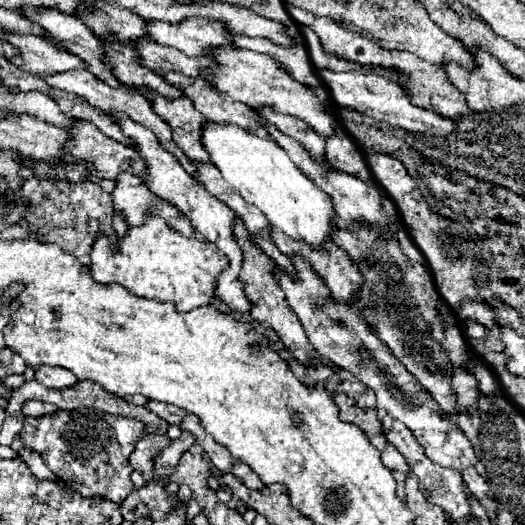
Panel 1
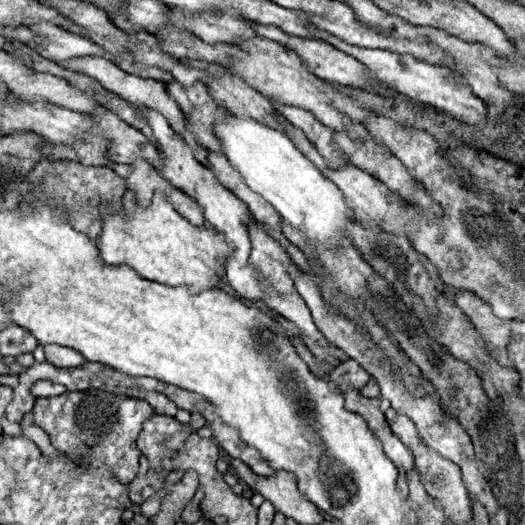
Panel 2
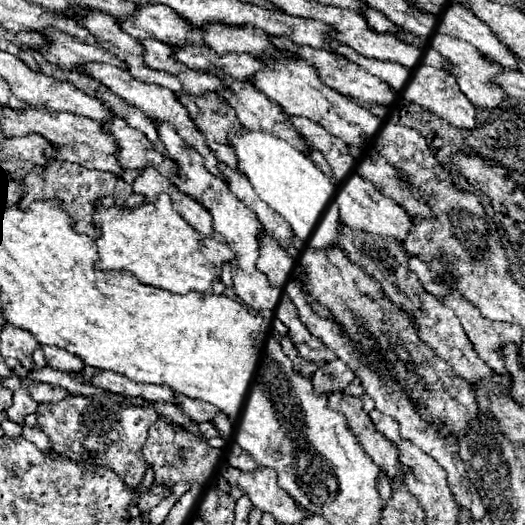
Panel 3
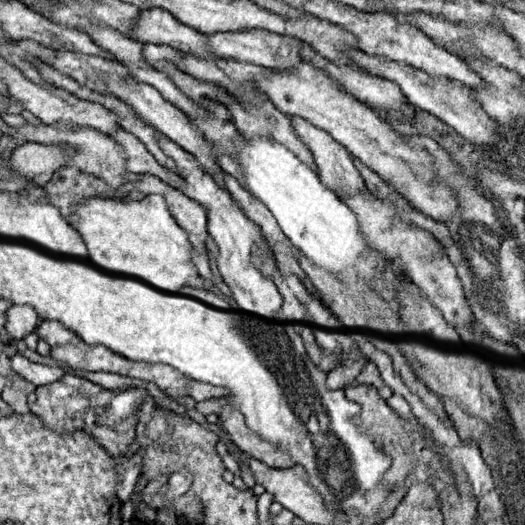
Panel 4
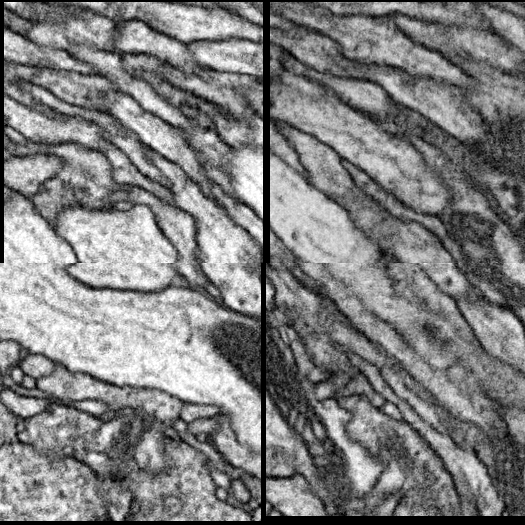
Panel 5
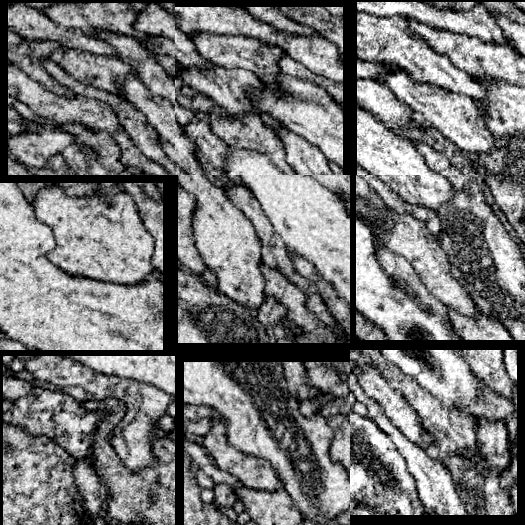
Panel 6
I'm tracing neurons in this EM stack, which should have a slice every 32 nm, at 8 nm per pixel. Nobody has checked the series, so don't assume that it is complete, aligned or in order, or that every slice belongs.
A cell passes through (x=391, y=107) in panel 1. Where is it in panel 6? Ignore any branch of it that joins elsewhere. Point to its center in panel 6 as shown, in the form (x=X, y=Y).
(x=457, y=116)

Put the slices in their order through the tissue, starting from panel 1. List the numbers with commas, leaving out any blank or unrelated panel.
1, 2, 3, 4, 5, 6

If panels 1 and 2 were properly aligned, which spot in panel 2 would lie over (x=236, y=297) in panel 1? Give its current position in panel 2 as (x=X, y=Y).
(x=245, y=283)

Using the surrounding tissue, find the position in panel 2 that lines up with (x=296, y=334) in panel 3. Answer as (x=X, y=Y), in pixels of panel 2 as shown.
(x=310, y=336)

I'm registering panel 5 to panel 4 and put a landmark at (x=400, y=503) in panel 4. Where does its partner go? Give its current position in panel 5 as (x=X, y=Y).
(x=399, y=505)

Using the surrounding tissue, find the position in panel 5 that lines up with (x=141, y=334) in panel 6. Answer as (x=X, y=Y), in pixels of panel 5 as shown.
(x=165, y=339)

